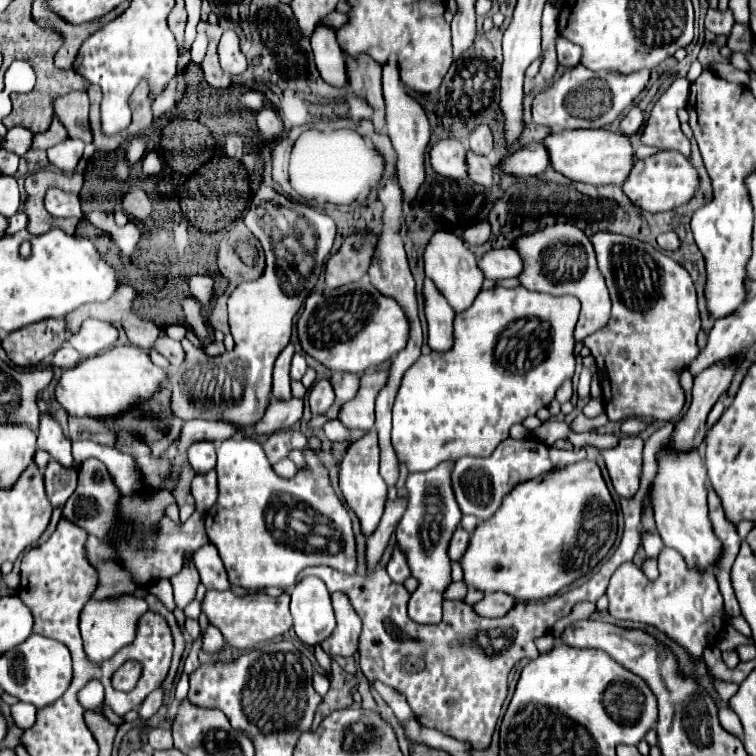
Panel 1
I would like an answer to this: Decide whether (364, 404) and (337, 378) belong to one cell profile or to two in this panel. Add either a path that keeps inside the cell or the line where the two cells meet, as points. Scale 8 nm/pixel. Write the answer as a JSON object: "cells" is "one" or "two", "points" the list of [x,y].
{"cells":"two","points":[[337,419],[340,410],[344,407],[344,404],[346,404],[346,402],[351,402],[356,397],[359,388],[359,375]]}

